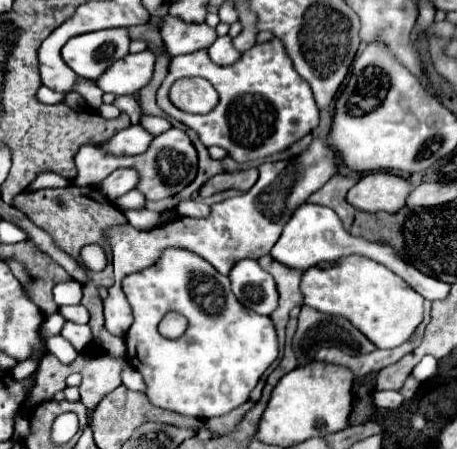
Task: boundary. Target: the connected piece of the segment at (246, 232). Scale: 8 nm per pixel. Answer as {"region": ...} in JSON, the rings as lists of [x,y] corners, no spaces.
{"region":[[[319,138],[311,142],[311,146],[297,158],[287,162],[265,162],[259,166],[259,180],[255,186],[237,196],[223,200],[211,208],[211,214],[207,218],[183,218],[173,216],[173,220],[161,228],[151,228],[137,232],[129,224],[115,226],[107,230],[107,238],[113,250],[113,266],[115,266],[115,284],[109,288],[109,296],[103,300],[105,306],[105,328],[115,334],[123,336],[127,334],[127,328],[131,328],[133,314],[127,300],[121,300],[121,280],[133,272],[145,270],[151,266],[161,250],[169,246],[181,246],[187,248],[207,262],[211,262],[217,272],[229,274],[235,262],[243,258],[261,258],[269,254],[273,244],[279,240],[283,226],[291,218],[297,206],[305,204],[307,198],[317,192],[331,176],[337,174],[337,160],[335,152]]]}

